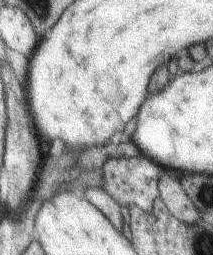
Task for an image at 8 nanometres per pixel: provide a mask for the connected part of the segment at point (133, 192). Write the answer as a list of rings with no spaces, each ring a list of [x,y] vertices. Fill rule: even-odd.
[[[142,157],[130,159],[108,159],[102,165],[104,185],[102,189],[118,203],[118,205],[138,205],[138,209],[152,213],[154,201],[160,197],[158,183],[168,171]]]

